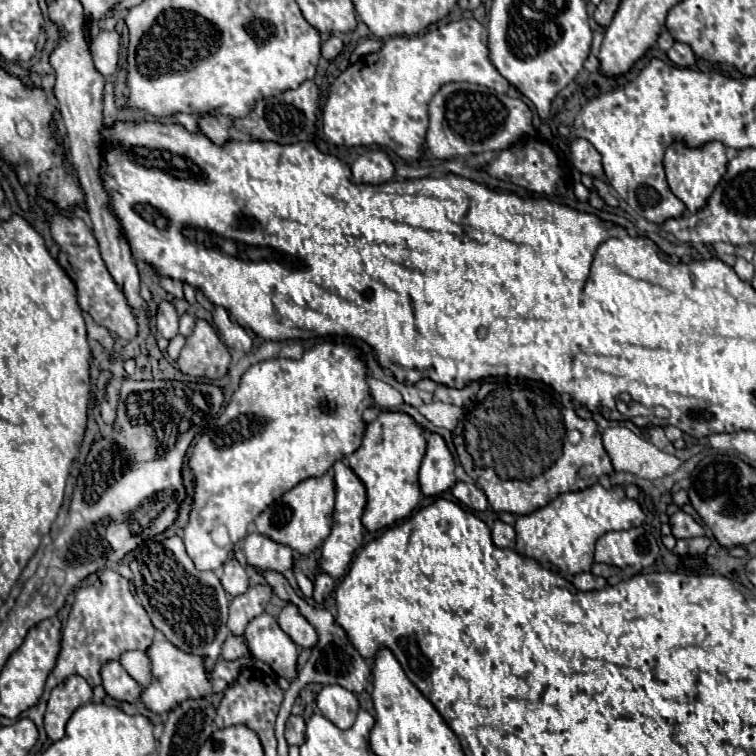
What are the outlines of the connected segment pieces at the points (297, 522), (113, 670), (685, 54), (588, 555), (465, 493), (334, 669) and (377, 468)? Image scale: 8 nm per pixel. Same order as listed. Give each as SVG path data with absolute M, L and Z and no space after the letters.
M330 475L316 479L306 479L294 489L286 491L276 499L266 511L256 517L256 531L276 543L288 545L300 555L314 553L332 531L332 513L334 513L334 481Z
M116 661L106 663L106 665L102 667L100 675L102 675L102 687L106 689L106 693L108 693L112 699L116 699L116 701L120 701L120 703L124 703L124 701L128 701L128 703L140 701L144 687L142 687L140 683L136 683L136 681L124 671L124 667L122 667L120 663L116 663Z
M674 43L674 47L668 51L668 57L672 63L676 63L680 67L696 65L696 55L694 55L692 47L686 43Z
M600 483L582 491L568 491L558 495L546 507L518 517L516 529L516 551L530 559L538 559L544 567L556 569L568 575L588 571L594 563L594 545L606 531L622 531L640 527L646 515L636 499L628 499L624 487L614 485L604 489Z
M456 483L456 487L452 489L452 495L466 507L474 509L474 511L486 511L488 509L488 499L486 495L474 485L474 483Z
M272 571L262 573L262 575L266 577L268 585L274 589L274 593L276 593L280 599L294 603L294 605L302 611L302 615L314 625L314 629L316 629L316 633L318 633L318 637L320 637L320 639L318 639L318 645L312 649L310 659L308 659L306 665L300 669L298 679L292 683L292 689L288 691L288 695L294 693L296 689L302 689L302 687L308 685L308 683L322 683L322 685L334 685L334 683L338 683L338 685L342 685L342 687L346 687L346 689L350 689L350 691L354 691L354 693L360 693L362 689L366 689L366 685L368 685L368 675L370 675L370 663L354 649L354 645L348 641L346 631L336 623L334 615L332 615L330 611L326 611L326 609L316 609L316 607L310 605L306 599L302 599L300 595L296 595L296 591L288 585L288 581L286 581L282 575L272 573Z
M382 411L376 421L368 423L360 449L348 457L350 469L360 477L366 487L368 503L362 515L366 531L376 533L390 525L408 519L420 501L418 471L426 453L426 439L422 429L406 413Z

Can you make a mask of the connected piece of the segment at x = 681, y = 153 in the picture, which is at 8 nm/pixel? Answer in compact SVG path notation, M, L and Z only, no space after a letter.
M676 141L664 153L664 171L666 171L668 185L670 185L672 193L686 203L690 213L704 207L706 199L710 197L716 183L724 175L726 163L728 163L726 147L720 141L710 141L710 143L698 145L698 147L688 147L686 143Z

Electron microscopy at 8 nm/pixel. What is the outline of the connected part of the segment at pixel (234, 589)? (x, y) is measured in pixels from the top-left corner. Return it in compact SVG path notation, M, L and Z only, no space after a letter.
M228 559L222 567L222 587L232 595L242 595L248 591L248 571L236 561L236 559Z

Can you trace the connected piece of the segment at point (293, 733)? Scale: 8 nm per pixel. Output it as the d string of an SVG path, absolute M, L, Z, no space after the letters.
M290 715L290 719L286 721L284 737L286 737L288 745L296 745L296 747L300 747L306 741L306 727L304 727L304 719L300 715Z

